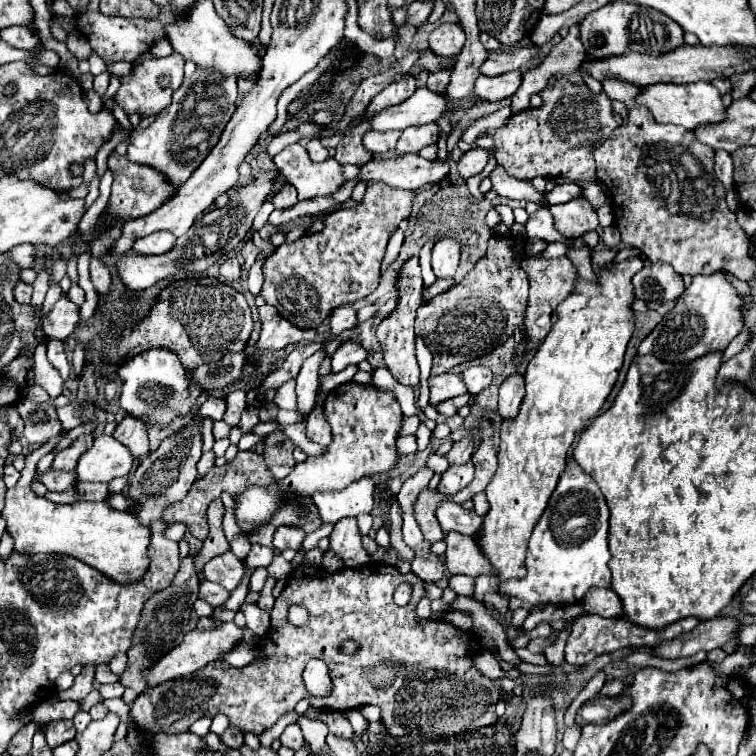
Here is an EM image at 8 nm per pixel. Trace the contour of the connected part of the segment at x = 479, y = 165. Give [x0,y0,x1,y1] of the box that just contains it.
[456,149,488,179]

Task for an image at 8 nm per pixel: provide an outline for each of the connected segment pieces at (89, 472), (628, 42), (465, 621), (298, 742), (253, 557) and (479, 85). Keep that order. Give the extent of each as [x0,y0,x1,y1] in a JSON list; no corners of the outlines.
[[76,435,134,483],[580,1,684,57],[444,611,472,631],[280,723,302,751],[245,545,272,571],[476,71,522,101]]

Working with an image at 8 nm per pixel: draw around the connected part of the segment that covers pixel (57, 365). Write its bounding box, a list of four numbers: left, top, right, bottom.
[46,339,70,379]

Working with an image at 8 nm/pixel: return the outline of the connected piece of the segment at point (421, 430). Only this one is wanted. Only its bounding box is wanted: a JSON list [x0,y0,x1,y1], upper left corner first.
[415,423,432,451]

